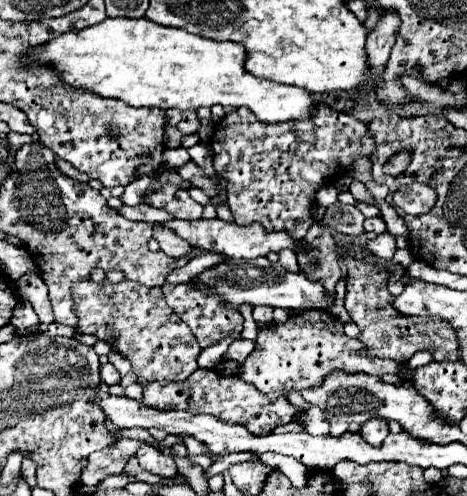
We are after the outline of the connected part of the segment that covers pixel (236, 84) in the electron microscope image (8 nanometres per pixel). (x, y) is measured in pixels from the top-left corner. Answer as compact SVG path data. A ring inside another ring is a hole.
M117 17L117 19L105 19L101 23L95 23L91 27L85 27L81 31L69 31L69 33L63 33L63 35L57 35L53 37L51 41L47 41L45 45L39 45L37 49L33 49L31 53L31 59L33 63L37 65L47 65L47 67L53 67L61 79L75 87L75 89L83 89L83 91L89 91L89 93L95 93L99 97L113 97L113 99L121 99L125 101L127 105L131 107L161 107L161 109L171 109L171 107L177 107L181 111L185 109L199 109L199 107L213 107L213 105L223 105L223 107L247 107L255 113L255 117L263 123L285 123L285 121L307 121L309 119L309 113L311 113L311 93L305 91L305 89L297 89L297 87L291 87L291 85L281 85L281 83L275 83L275 81L269 81L269 79L259 79L259 77L253 77L251 73L245 73L245 47L237 45L237 43L231 43L231 41L213 41L213 39L207 39L207 37L201 37L201 35L191 35L187 33L185 29L175 29L175 27L163 27L163 25L157 25L149 19L123 19L123 17Z

